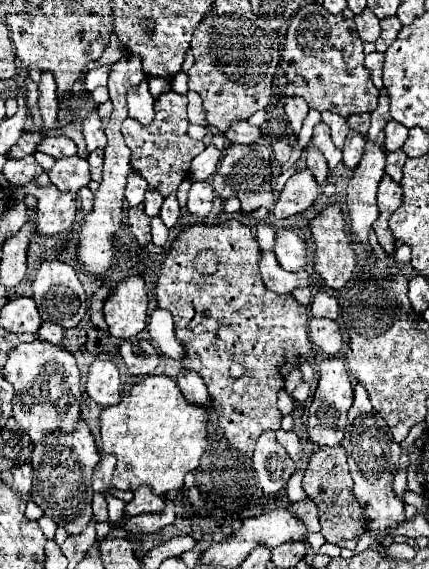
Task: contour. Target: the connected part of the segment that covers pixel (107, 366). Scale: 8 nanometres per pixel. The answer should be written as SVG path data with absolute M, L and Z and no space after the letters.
M95 359L89 367L89 377L87 377L87 395L103 405L115 405L121 399L121 379L119 371L111 361L101 361Z

